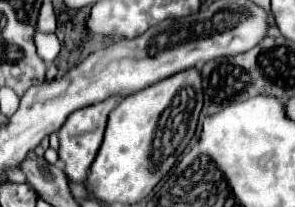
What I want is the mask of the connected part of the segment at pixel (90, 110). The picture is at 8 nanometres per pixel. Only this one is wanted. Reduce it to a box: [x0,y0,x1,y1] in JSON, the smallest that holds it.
[58,96,120,182]

